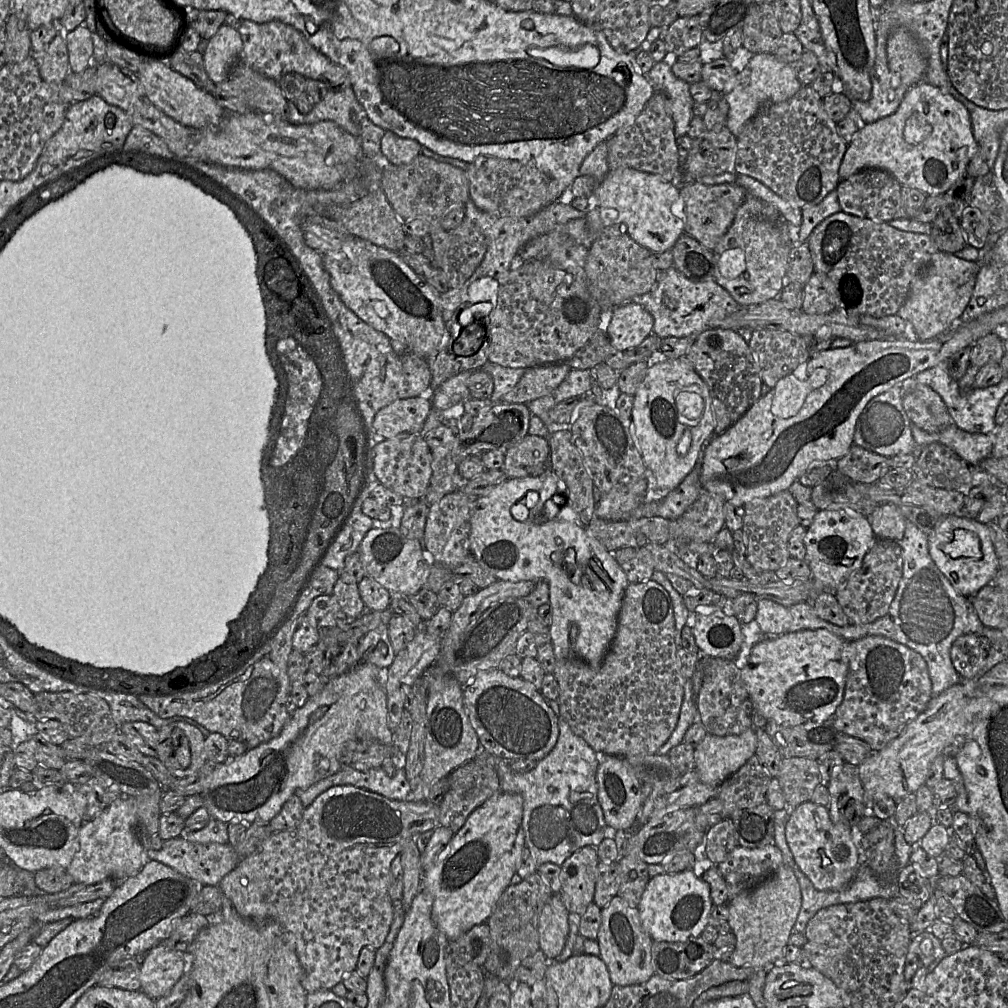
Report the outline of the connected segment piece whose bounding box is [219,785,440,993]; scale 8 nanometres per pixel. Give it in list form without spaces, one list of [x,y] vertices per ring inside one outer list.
[[[353,785],[330,787],[305,808],[302,819],[296,827],[273,832],[254,853],[240,860],[238,865],[221,880],[219,888],[231,901],[237,915],[255,923],[277,923],[293,936],[295,952],[303,969],[302,985],[307,993],[331,990],[336,984],[342,982],[346,975],[356,970],[363,948],[372,947],[378,950],[384,944],[395,916],[395,905],[389,894],[392,861],[402,852],[409,839],[415,839],[421,833],[440,826],[439,814],[440,808],[437,802],[389,799]]]

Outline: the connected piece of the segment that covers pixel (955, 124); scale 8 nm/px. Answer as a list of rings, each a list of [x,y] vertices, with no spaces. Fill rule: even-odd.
[[[922,81],[911,87],[906,92],[899,108],[893,114],[875,122],[866,124],[855,133],[852,141],[848,144],[841,161],[841,165],[839,167],[839,177],[840,179],[844,180],[863,169],[881,169],[891,174],[901,185],[917,188],[928,196],[944,194],[960,177],[966,173],[968,163],[979,148],[979,144],[973,135],[971,117],[967,108],[960,101],[956,100],[951,94],[942,91],[940,88],[928,83],[927,81]]]

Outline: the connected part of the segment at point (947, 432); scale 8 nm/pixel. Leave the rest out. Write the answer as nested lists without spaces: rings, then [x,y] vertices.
[[[911,423],[912,434],[916,445],[925,447],[933,442],[941,443],[952,449],[960,459],[975,467],[971,486],[977,486],[990,479],[980,469],[980,463],[991,456],[995,443],[995,433],[980,434],[961,430],[954,424],[939,433],[928,433]]]

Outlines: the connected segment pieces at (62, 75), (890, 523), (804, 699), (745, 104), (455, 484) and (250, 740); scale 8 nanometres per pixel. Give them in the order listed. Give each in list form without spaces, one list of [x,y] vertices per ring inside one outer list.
[[[63,25],[61,32],[50,43],[44,53],[34,54],[42,79],[50,84],[63,83],[70,74],[69,54],[65,37],[68,32]]]
[[[879,504],[868,517],[876,538],[900,541],[903,538],[906,518],[893,504]]]
[[[826,629],[800,630],[756,643],[741,670],[754,711],[788,727],[832,718],[844,698],[849,644]]]
[[[771,53],[751,55],[744,69],[736,74],[734,87],[725,94],[725,99],[729,104],[725,126],[738,137],[744,125],[765,105],[791,98],[802,86],[793,65],[780,61]]]
[[[441,424],[435,429],[431,430],[424,437],[432,455],[432,476],[429,486],[424,497],[420,500],[406,500],[406,501],[424,501],[428,505],[432,505],[439,501],[446,494],[458,491],[467,481],[463,479],[457,472],[457,464],[453,460],[453,447],[456,441],[456,434],[452,428],[445,424]]]
[[[319,563],[310,573],[291,618],[268,644],[229,678],[197,692],[167,697],[136,698],[160,718],[191,718],[211,733],[219,733],[228,741],[243,743],[248,750],[270,741],[279,735],[291,716],[286,710],[286,700],[291,688],[288,659],[293,650],[297,619],[307,613],[315,598],[332,595],[339,578],[340,572]]]

